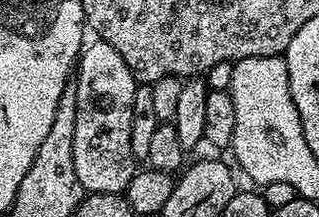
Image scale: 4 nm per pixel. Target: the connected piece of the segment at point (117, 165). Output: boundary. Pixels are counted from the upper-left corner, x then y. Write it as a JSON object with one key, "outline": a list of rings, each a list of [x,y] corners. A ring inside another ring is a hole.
{"outline":[[[95,39],[93,43],[83,47],[72,84],[76,94],[76,138],[72,140],[76,178],[80,178],[80,186],[87,193],[125,193],[136,171],[132,154],[132,118],[139,83],[132,70],[128,70],[124,58],[120,58],[108,42]]]}

